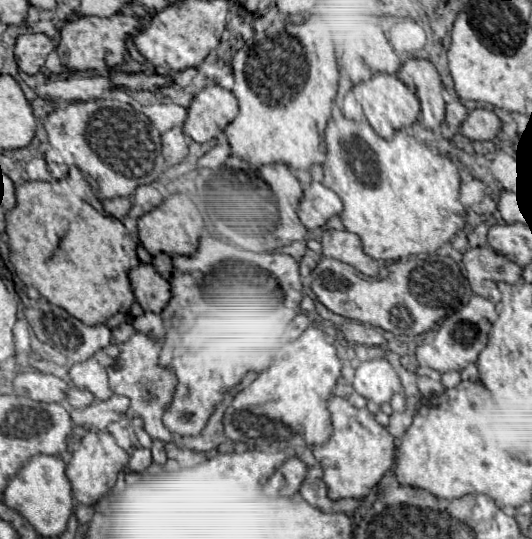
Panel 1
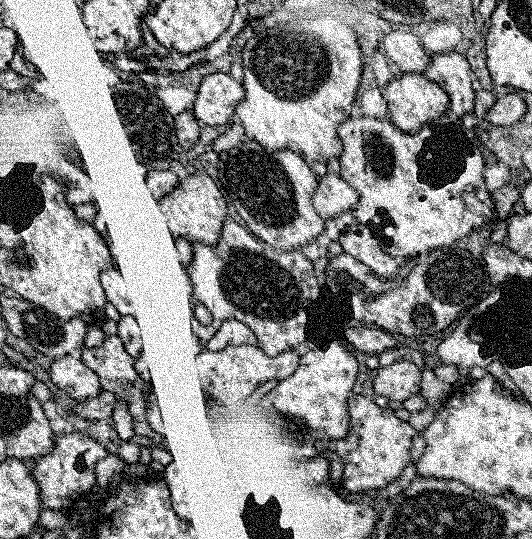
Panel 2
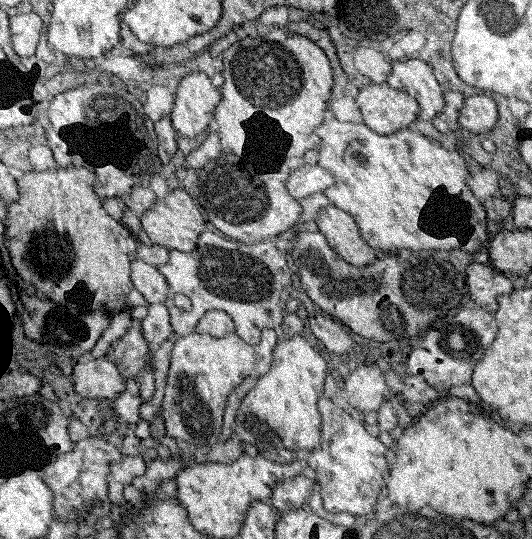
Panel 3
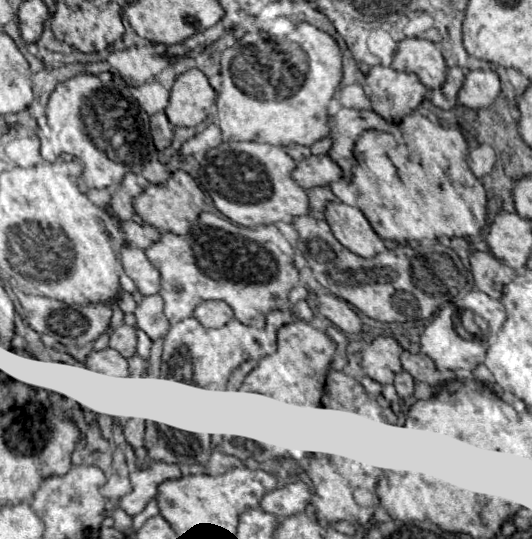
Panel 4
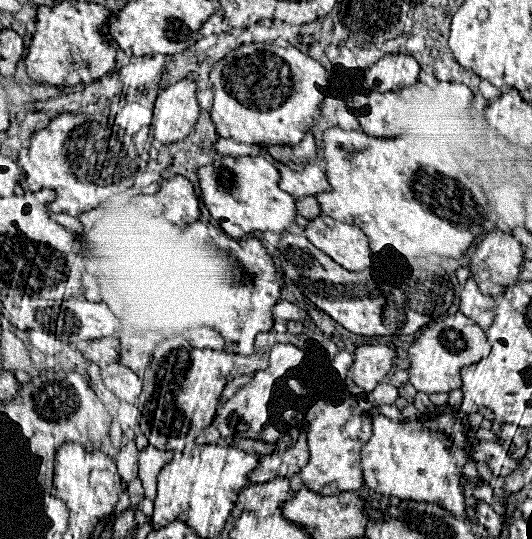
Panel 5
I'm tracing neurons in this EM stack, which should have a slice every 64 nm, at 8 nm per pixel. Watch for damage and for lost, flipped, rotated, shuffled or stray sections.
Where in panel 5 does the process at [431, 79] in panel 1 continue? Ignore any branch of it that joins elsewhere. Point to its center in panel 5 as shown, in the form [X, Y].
[393, 72]

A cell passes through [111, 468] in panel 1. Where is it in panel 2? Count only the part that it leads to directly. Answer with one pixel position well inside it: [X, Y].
[66, 475]

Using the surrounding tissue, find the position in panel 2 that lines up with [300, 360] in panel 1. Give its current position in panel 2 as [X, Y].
[323, 367]

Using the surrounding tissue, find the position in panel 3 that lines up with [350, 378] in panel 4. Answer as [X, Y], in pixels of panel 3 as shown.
[335, 404]

